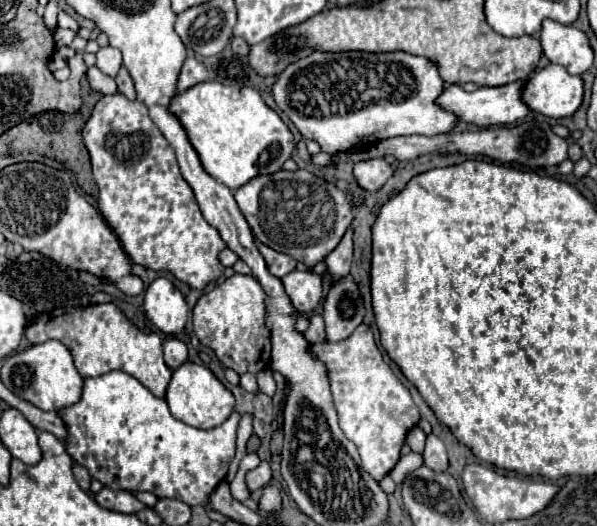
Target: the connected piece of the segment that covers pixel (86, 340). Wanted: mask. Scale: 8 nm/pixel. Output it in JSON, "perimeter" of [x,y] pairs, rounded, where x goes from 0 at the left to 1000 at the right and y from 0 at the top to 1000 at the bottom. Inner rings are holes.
{"perimeter":[[[189,576],[119,584],[102,595],[72,599],[45,622],[42,641],[49,652],[72,652],[82,644],[102,648],[122,675],[126,698],[139,717],[166,717],[183,705],[209,705],[236,724],[260,755],[276,755],[276,740],[286,724],[286,702],[273,686],[270,641],[263,633],[236,633]]]}

